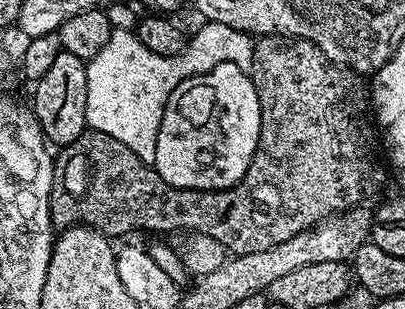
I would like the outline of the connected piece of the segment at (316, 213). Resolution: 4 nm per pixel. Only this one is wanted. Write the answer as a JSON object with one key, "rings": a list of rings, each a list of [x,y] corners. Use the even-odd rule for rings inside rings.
{"rings":[[[263,37],[254,44],[254,48],[255,52],[253,53],[249,74],[253,85],[257,89],[259,104],[263,110],[261,113],[261,133],[259,134],[259,144],[255,150],[253,161],[249,165],[245,177],[241,177],[239,183],[233,187],[228,187],[225,191],[194,191],[193,189],[174,187],[166,183],[157,174],[152,164],[141,161],[141,157],[137,157],[137,153],[133,153],[133,149],[121,145],[121,141],[117,141],[117,137],[109,137],[109,133],[88,129],[84,131],[81,137],[77,137],[77,141],[73,141],[69,146],[62,148],[58,152],[59,155],[54,156],[55,172],[53,173],[53,185],[51,186],[52,228],[60,233],[66,231],[69,227],[103,225],[106,219],[111,219],[115,215],[115,199],[123,199],[123,227],[125,230],[185,231],[184,233],[208,235],[213,241],[217,241],[225,247],[232,256],[237,256],[260,252],[263,249],[272,249],[273,246],[280,245],[283,241],[289,241],[291,237],[297,236],[302,231],[319,226],[324,220],[330,219],[340,212],[347,212],[353,207],[366,204],[368,202],[366,199],[370,195],[375,195],[382,189],[387,175],[389,179],[389,171],[385,163],[385,168],[383,168],[383,163],[379,160],[379,147],[375,144],[376,128],[373,126],[373,119],[369,114],[369,87],[364,76],[360,75],[358,71],[350,71],[347,67],[340,67],[338,63],[331,62],[331,59],[325,57],[325,53],[321,53],[321,49],[317,49],[317,45],[313,45],[313,41],[308,39]]]}

